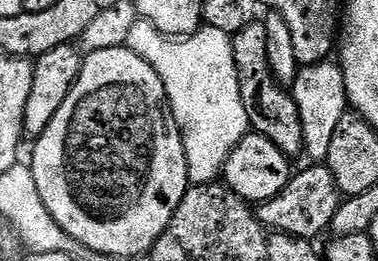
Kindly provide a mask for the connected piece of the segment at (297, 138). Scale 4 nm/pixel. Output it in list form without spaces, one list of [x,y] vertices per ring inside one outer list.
[[[256,21],[245,25],[241,33],[231,40],[233,61],[237,69],[237,81],[241,89],[241,101],[245,105],[245,113],[250,130],[257,135],[269,137],[281,153],[288,157],[302,156],[303,150],[303,113],[300,104],[290,95],[288,88],[279,84],[269,69],[269,52],[265,50],[265,25]]]

